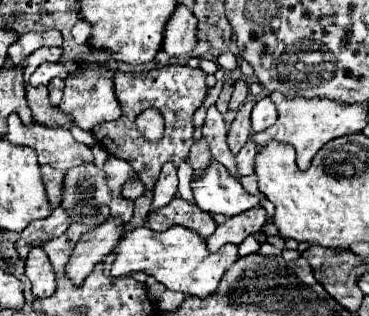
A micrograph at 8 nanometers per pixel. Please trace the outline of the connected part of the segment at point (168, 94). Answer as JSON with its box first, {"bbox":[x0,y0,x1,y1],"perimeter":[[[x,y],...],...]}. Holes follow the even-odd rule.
{"bbox":[92,65,206,189],"perimeter":[[[166,65],[162,69],[154,69],[148,75],[140,75],[140,77],[132,73],[116,73],[112,81],[114,81],[114,95],[122,107],[122,117],[118,121],[96,125],[92,133],[110,155],[128,161],[132,169],[138,173],[140,181],[146,185],[146,189],[152,189],[164,163],[172,161],[178,167],[182,161],[188,159],[190,145],[194,141],[192,115],[200,107],[202,97],[206,95],[206,75],[200,69],[190,69],[186,65]],[[174,95],[176,95],[176,101],[174,101]],[[146,109],[158,109],[164,117],[164,137],[158,143],[152,143],[152,141],[138,143],[138,129],[134,119]]]}

